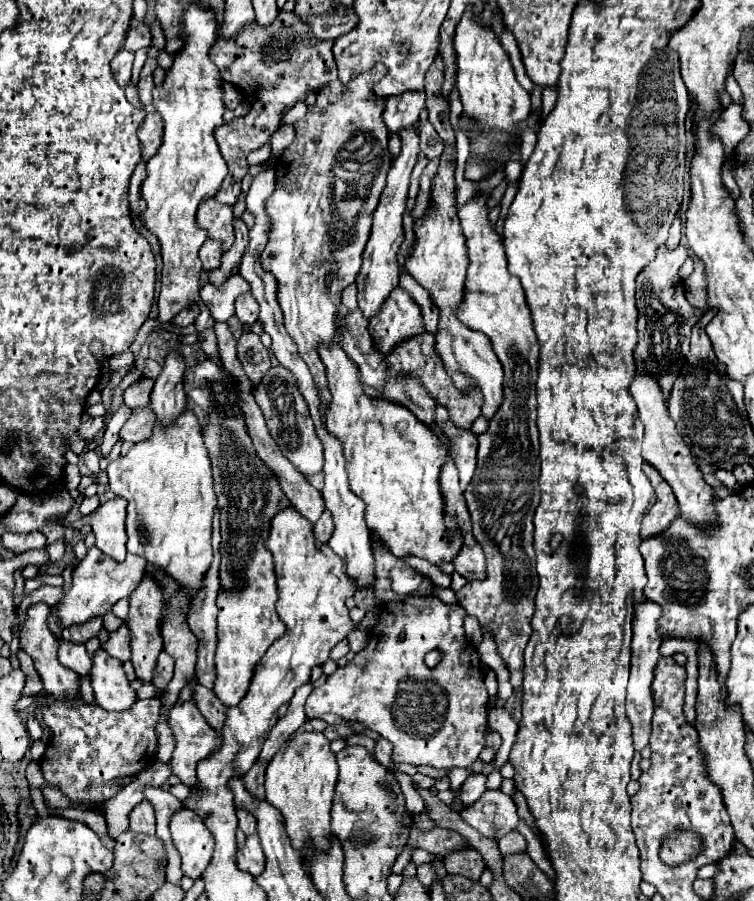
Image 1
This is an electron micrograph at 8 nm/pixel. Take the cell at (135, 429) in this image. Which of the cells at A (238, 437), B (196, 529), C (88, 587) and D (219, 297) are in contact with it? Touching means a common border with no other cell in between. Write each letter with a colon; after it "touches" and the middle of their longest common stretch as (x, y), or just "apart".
A: apart
B: touches (150, 433)
C: apart
D: apart

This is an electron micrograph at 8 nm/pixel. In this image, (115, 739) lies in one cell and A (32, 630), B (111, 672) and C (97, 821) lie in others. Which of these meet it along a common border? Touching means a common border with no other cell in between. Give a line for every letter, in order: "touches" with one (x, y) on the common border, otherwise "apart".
A: touches (63, 701)
B: touches (115, 711)
C: touches (83, 808)

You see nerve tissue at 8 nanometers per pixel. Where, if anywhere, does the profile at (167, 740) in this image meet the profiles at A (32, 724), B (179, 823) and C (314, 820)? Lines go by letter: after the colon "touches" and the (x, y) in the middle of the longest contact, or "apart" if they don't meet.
A: apart
B: apart
C: apart

